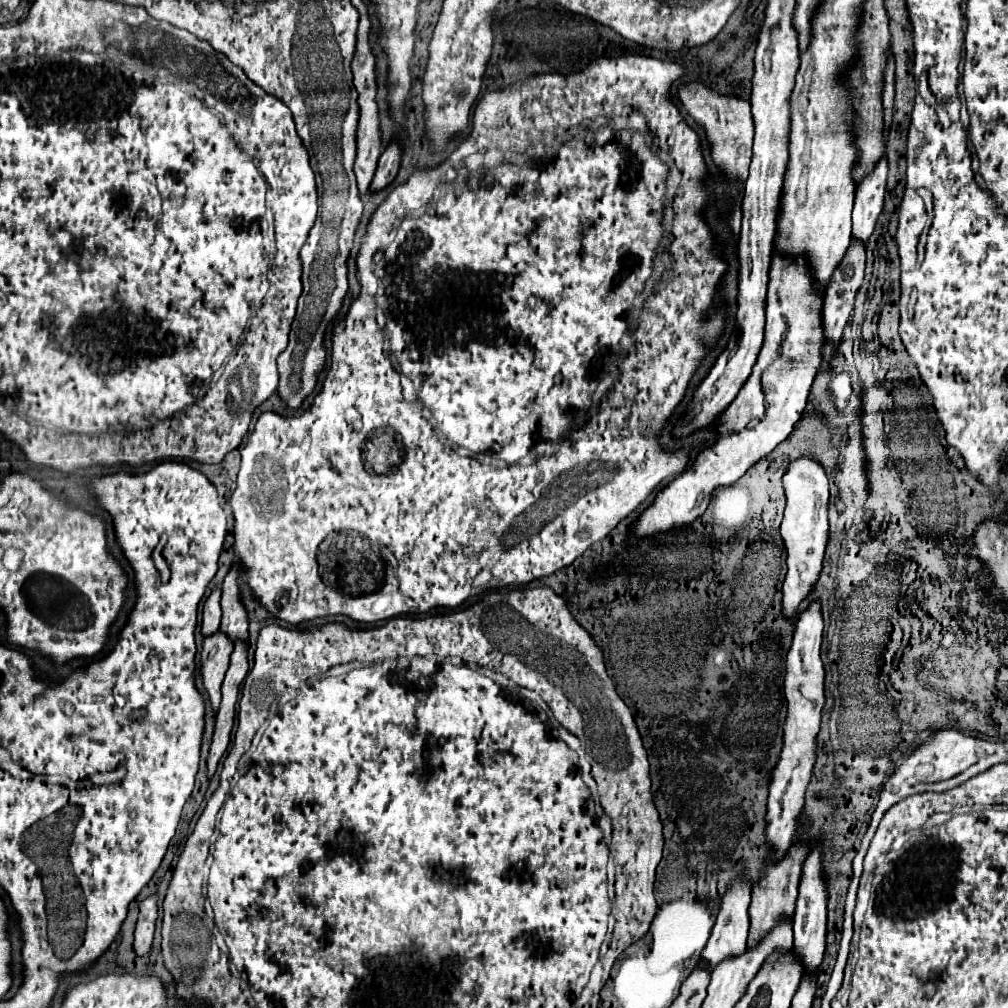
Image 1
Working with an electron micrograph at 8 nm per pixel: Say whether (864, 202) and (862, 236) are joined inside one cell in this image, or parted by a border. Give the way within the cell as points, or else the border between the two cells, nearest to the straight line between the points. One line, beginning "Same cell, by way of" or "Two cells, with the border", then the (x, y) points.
Same cell, by way of (866, 212)

